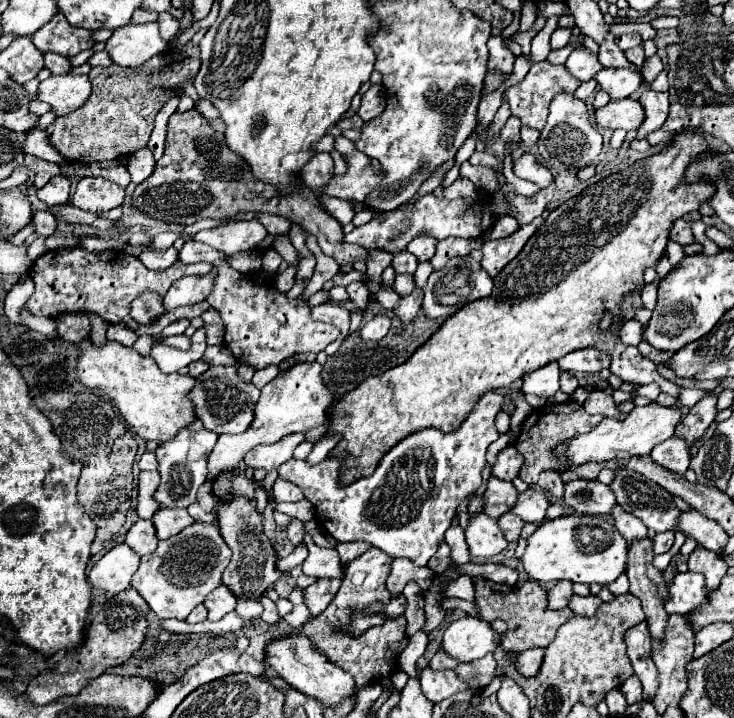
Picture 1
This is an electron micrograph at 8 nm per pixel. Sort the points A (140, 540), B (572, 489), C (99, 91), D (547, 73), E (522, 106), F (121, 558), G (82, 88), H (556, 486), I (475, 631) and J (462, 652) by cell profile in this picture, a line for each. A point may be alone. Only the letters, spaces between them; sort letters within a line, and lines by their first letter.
A
B
C
D E
F
G
H
I J

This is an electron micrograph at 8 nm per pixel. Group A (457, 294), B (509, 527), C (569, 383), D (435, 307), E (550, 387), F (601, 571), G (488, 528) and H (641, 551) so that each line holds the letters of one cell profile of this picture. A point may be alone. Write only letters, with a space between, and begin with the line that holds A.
A D
B
C
E
F
G
H

